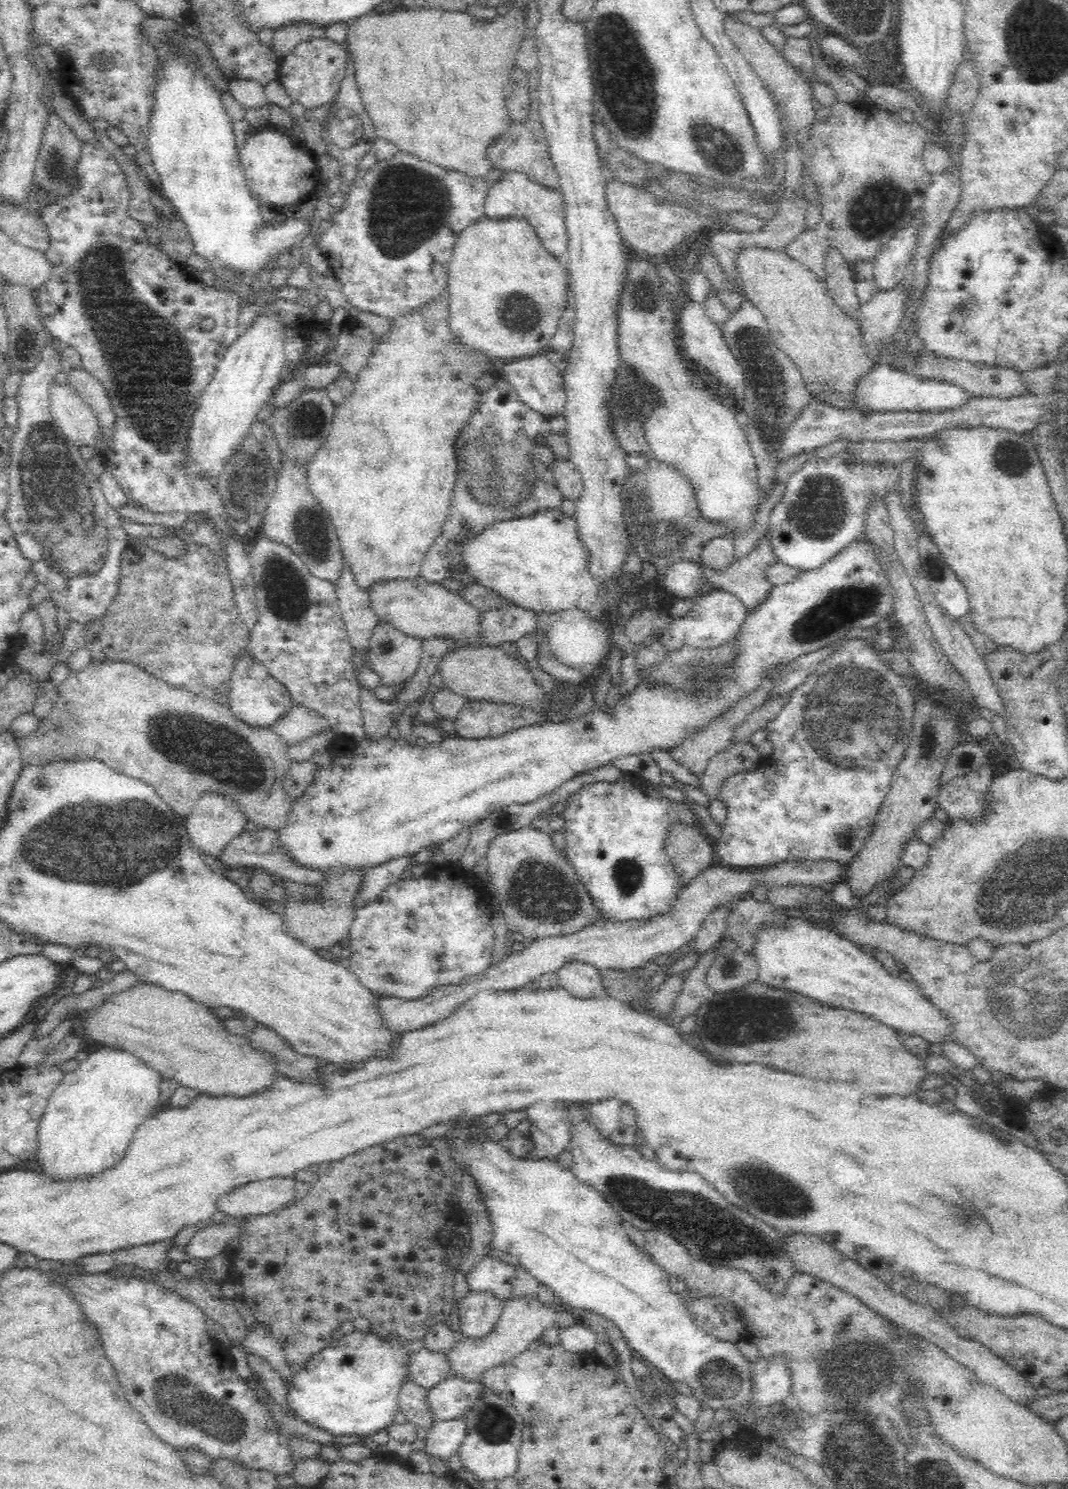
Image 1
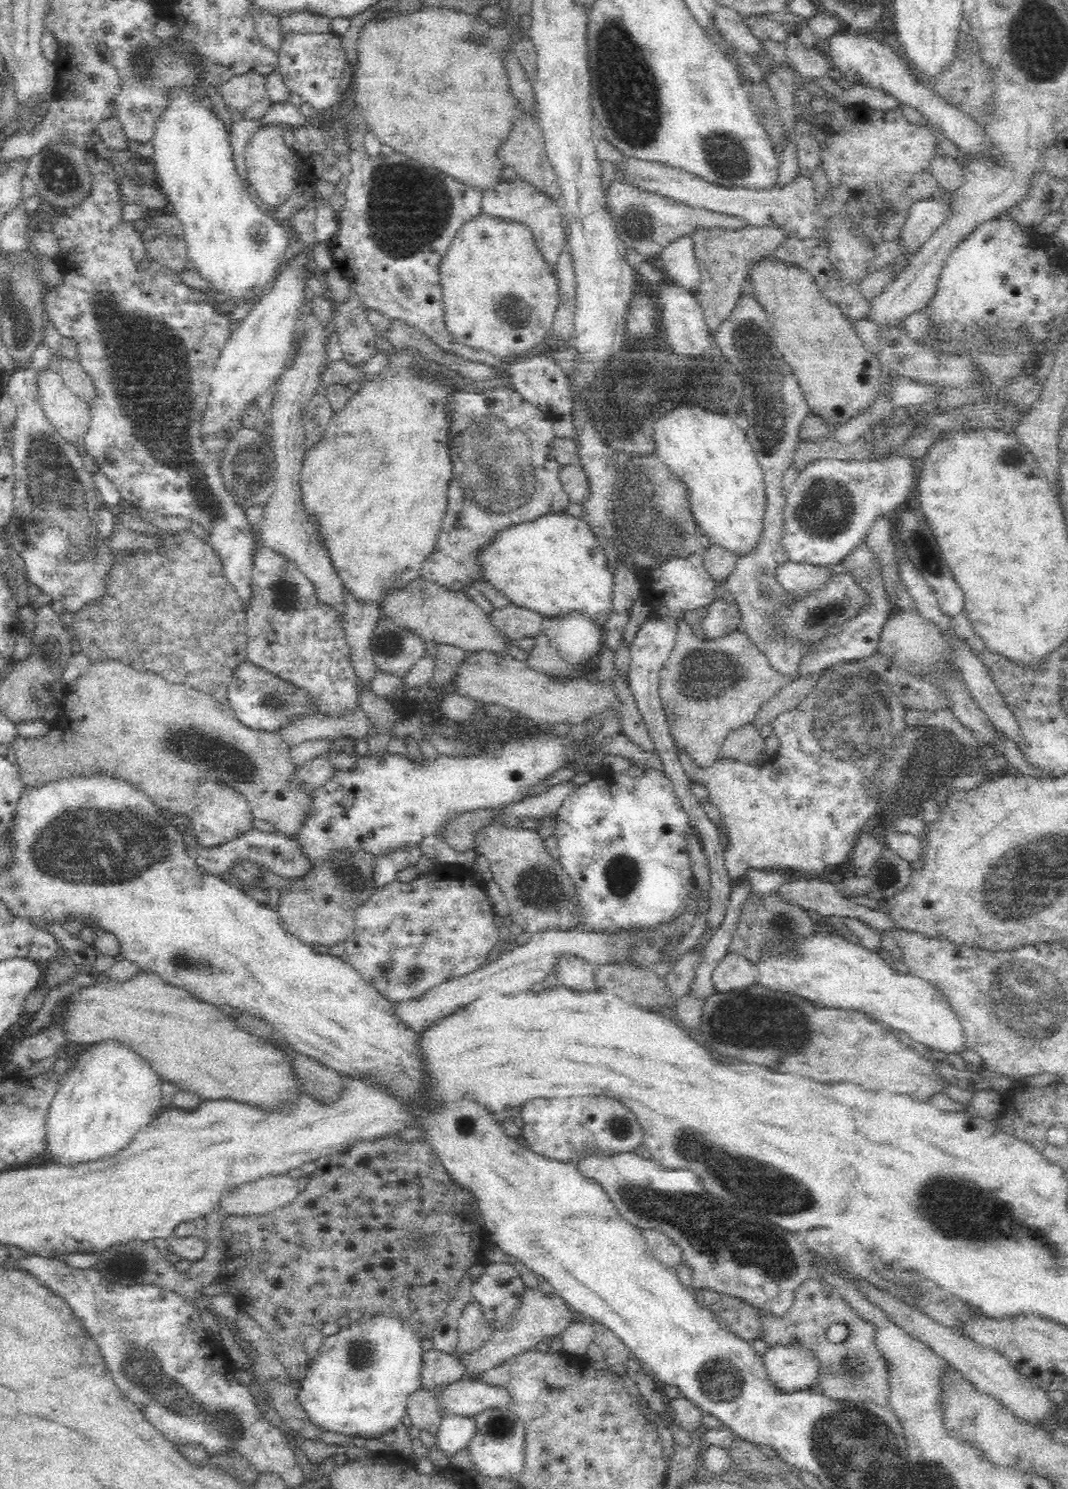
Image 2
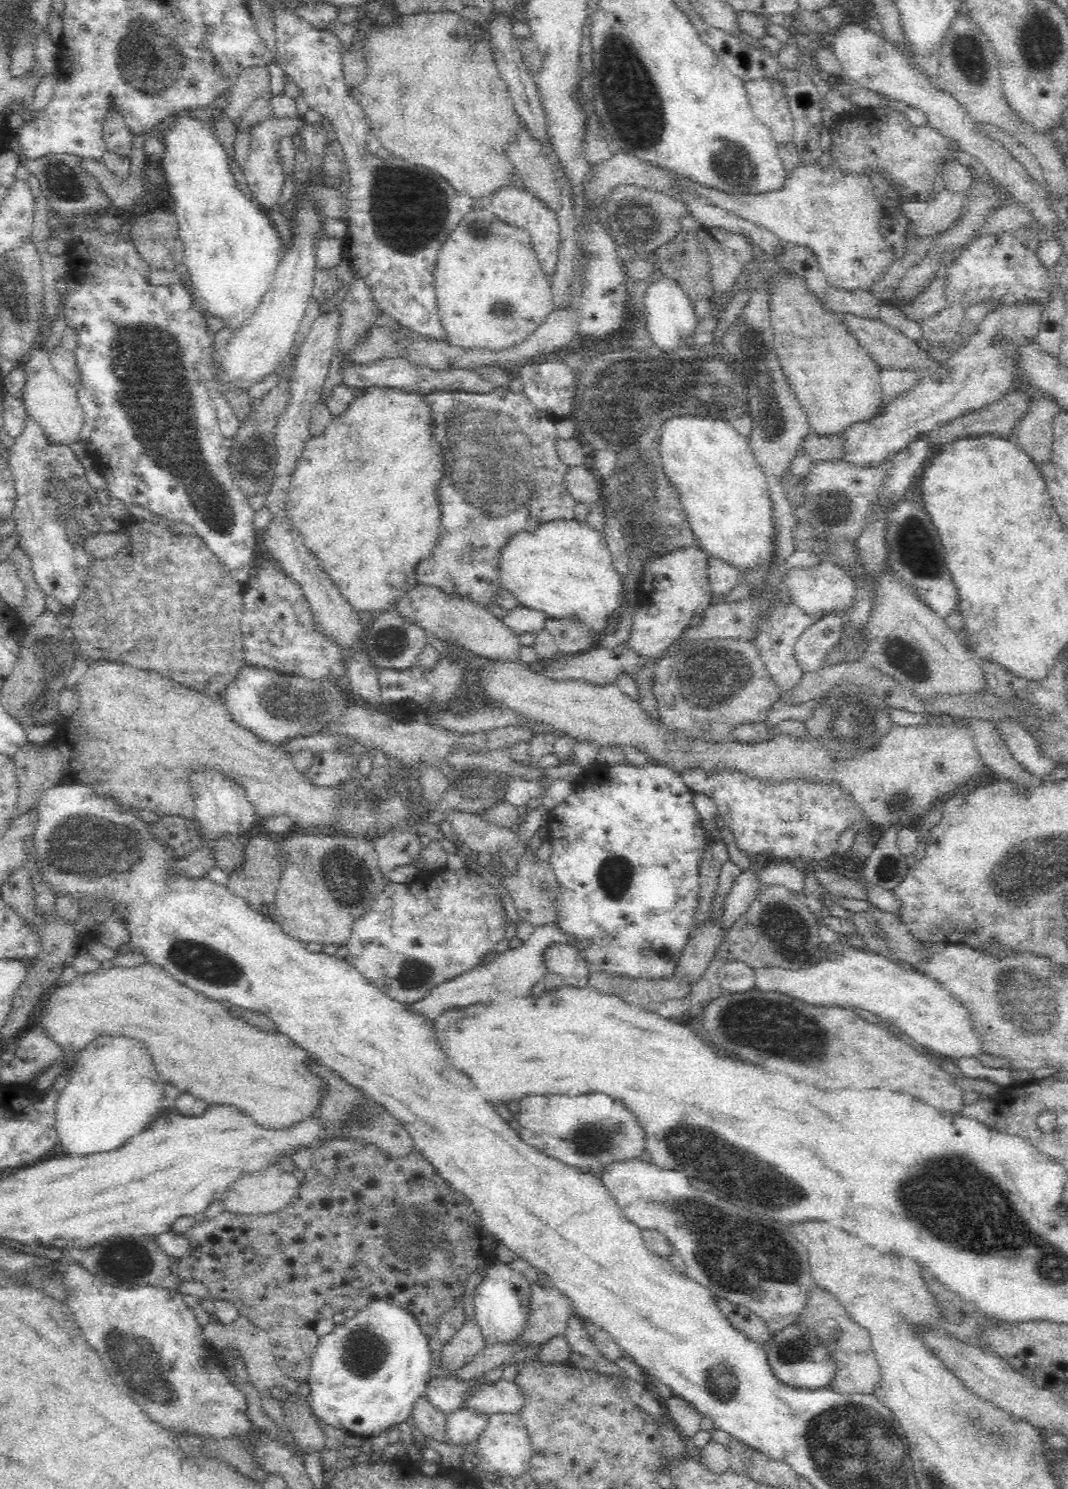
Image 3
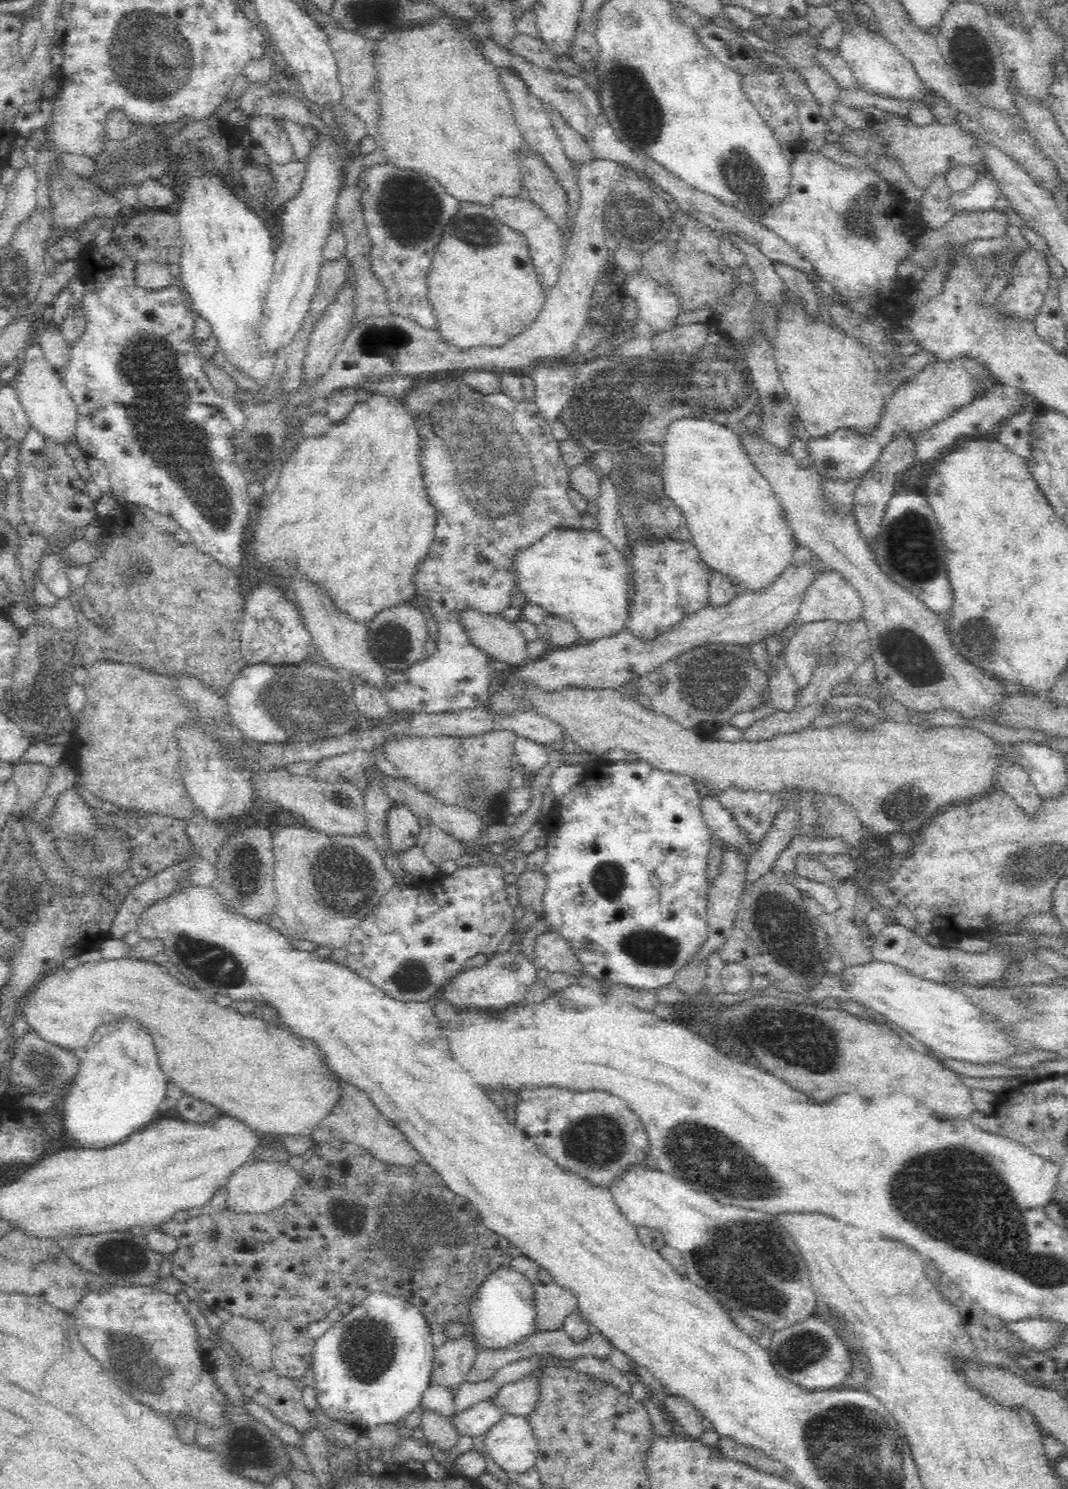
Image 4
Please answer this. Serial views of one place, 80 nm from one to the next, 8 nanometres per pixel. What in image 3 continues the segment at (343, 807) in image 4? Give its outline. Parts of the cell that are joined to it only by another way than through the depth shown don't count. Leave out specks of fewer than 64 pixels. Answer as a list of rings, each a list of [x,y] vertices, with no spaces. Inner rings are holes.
[[[99,660],[88,665],[81,682],[74,686],[79,694],[80,707],[68,720],[68,734],[64,736],[61,730],[58,740],[45,743],[28,742],[13,758],[16,783],[19,796],[12,814],[7,818],[9,825],[20,814],[26,812],[43,798],[52,788],[58,776],[65,775],[70,767],[75,767],[76,779],[94,795],[100,798],[116,800],[122,806],[136,806],[136,810],[150,810],[152,814],[176,815],[182,817],[193,811],[193,798],[188,787],[186,766],[194,756],[206,764],[218,764],[218,768],[230,773],[237,782],[246,786],[250,801],[254,803],[255,812],[259,818],[278,814],[287,815],[294,828],[311,829],[320,833],[324,830],[344,830],[342,827],[341,806],[351,804],[358,806],[358,782],[343,782],[339,785],[321,786],[308,781],[306,774],[298,772],[291,764],[291,759],[279,752],[280,744],[260,742],[249,730],[234,723],[229,716],[224,701],[205,696],[159,673],[144,671],[126,664],[114,661]]]

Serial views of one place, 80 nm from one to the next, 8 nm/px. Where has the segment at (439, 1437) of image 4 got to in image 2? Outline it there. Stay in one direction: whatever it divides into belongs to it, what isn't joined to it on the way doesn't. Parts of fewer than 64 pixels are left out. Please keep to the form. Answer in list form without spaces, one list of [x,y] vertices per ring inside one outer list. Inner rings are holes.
[[[418,1390],[408,1398],[408,1416],[420,1430],[438,1436],[444,1415],[432,1390]]]

